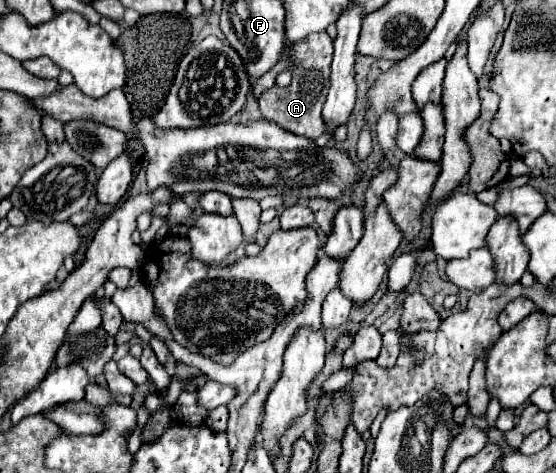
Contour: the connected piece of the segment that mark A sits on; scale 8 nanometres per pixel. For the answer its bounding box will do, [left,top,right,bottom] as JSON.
[259,31,333,139]

